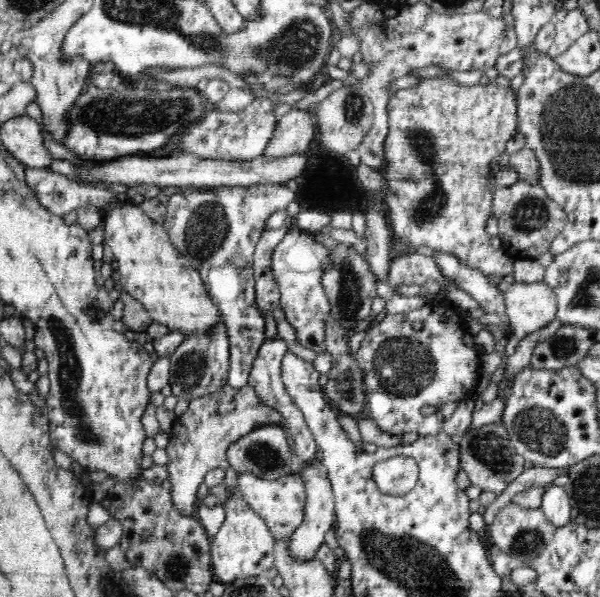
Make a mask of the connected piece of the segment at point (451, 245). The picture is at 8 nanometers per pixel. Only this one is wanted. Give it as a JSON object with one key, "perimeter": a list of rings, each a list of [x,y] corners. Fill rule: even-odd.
{"perimeter":[[[444,76],[444,78],[430,78],[430,80],[424,79],[424,82],[418,84],[416,88],[410,87],[408,90],[399,90],[392,98],[389,98],[387,116],[389,131],[384,143],[387,167],[384,167],[380,173],[383,176],[383,182],[387,184],[387,189],[383,192],[383,200],[384,204],[388,206],[390,226],[396,240],[408,243],[410,247],[427,246],[434,249],[434,251],[452,253],[460,260],[463,260],[464,263],[480,269],[485,275],[500,274],[504,277],[507,273],[512,272],[513,260],[503,251],[494,250],[490,245],[494,219],[492,208],[494,195],[490,191],[490,187],[488,187],[488,180],[490,180],[495,171],[492,160],[505,152],[506,142],[516,134],[516,92],[510,89],[510,87],[500,87],[495,82],[489,82],[486,86],[480,84],[464,86],[448,76]]]}

